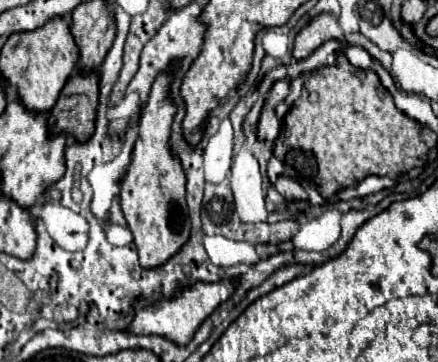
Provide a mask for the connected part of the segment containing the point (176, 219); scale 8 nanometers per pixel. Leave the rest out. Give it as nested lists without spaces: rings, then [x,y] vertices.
[[[164,74],[152,86],[148,104],[144,106],[144,110],[140,114],[140,124],[138,124],[140,130],[138,130],[138,138],[134,144],[132,162],[128,166],[128,174],[126,174],[126,180],[122,182],[122,192],[120,192],[122,212],[128,222],[130,232],[134,234],[134,244],[138,248],[142,268],[158,268],[158,266],[166,264],[186,244],[186,240],[190,236],[190,218],[188,218],[188,208],[186,208],[186,178],[184,178],[180,162],[168,150],[170,126],[172,126],[174,114],[176,114],[176,104],[172,104],[172,100],[168,100],[168,74]]]

